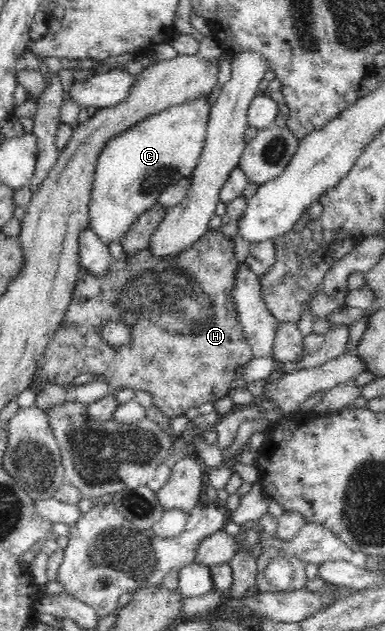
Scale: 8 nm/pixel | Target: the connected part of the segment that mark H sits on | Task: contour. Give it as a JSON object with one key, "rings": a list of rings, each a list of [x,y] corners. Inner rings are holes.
{"rings":[[[209,229],[208,232],[201,238],[194,246],[187,250],[183,250],[177,256],[171,258],[163,258],[159,260],[152,256],[149,248],[141,250],[139,254],[128,255],[125,261],[113,260],[109,264],[107,274],[103,276],[95,276],[88,270],[80,269],[77,280],[75,281],[74,291],[70,300],[70,304],[64,319],[61,321],[59,328],[53,333],[51,340],[47,343],[46,349],[43,354],[38,358],[38,368],[36,374],[46,377],[49,381],[56,385],[66,387],[68,389],[75,388],[76,384],[91,375],[96,375],[97,380],[103,381],[108,384],[110,391],[116,392],[123,388],[132,388],[133,391],[144,390],[149,392],[152,396],[153,406],[161,409],[161,412],[170,417],[185,415],[189,408],[203,409],[207,405],[214,403],[216,400],[221,400],[227,396],[227,389],[234,386],[234,372],[240,366],[245,366],[251,359],[251,347],[246,341],[246,336],[243,327],[240,325],[237,307],[235,306],[235,299],[233,298],[233,289],[235,288],[235,274],[239,270],[239,262],[235,259],[234,240],[227,238],[217,229]],[[109,319],[123,319],[129,329],[131,329],[131,342],[127,342],[125,346],[109,346],[101,337],[100,326],[102,322]]]}

